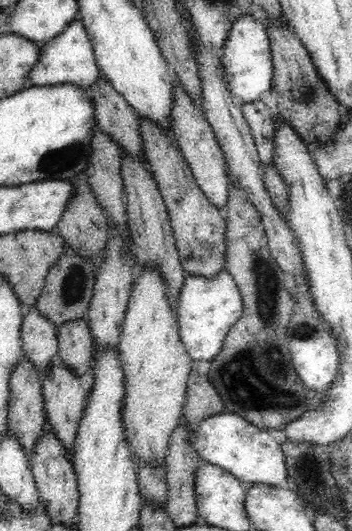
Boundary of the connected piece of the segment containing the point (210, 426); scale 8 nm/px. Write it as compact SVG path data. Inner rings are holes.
M224 410L205 416L197 424L194 433L192 446L197 450L201 462L222 467L246 485L267 483L279 487L286 478L286 454L282 445L273 439L269 429L255 427L238 412Z

